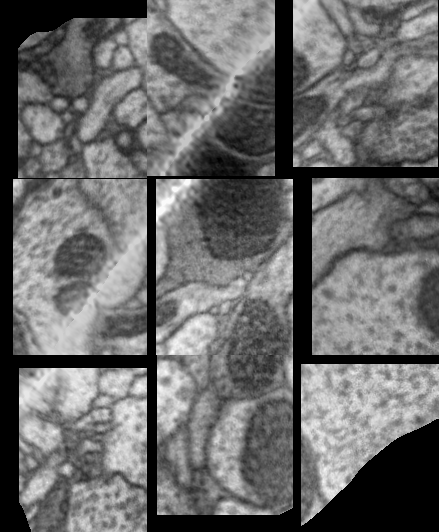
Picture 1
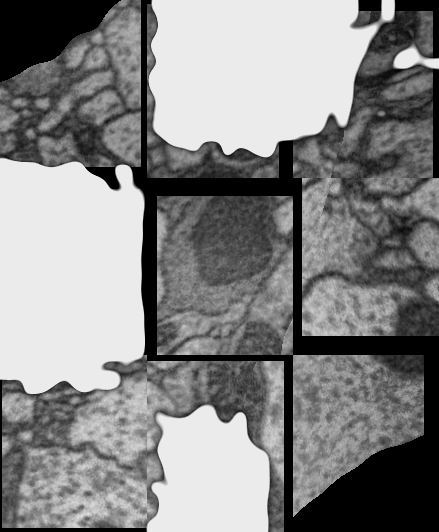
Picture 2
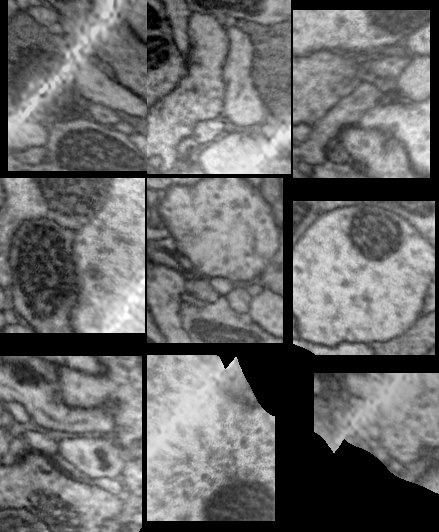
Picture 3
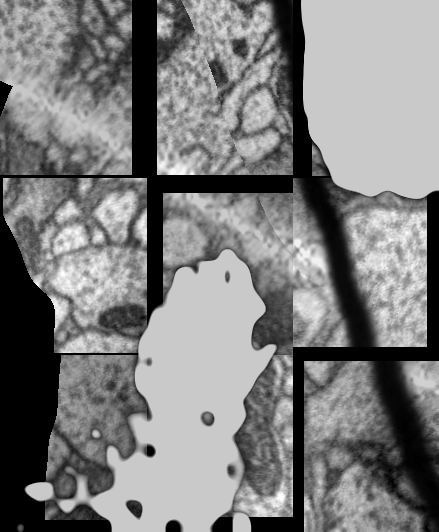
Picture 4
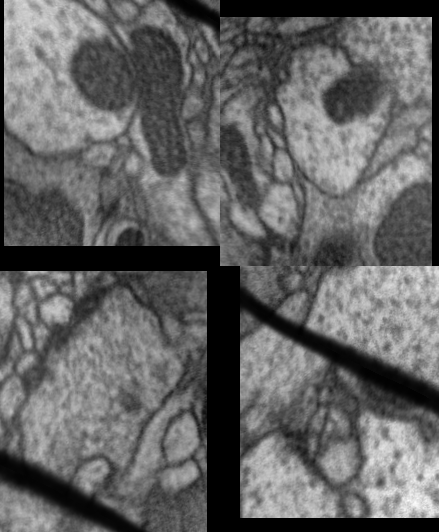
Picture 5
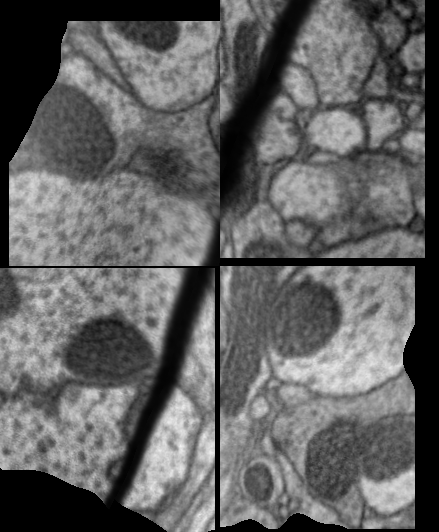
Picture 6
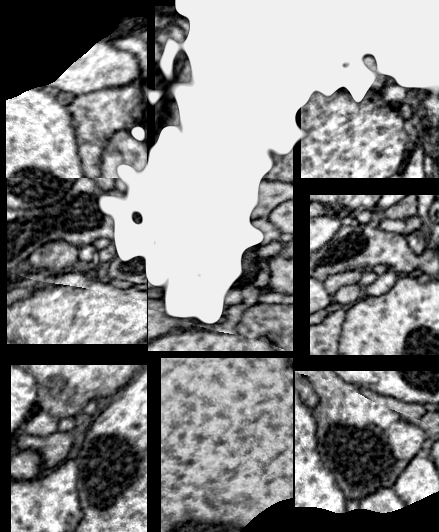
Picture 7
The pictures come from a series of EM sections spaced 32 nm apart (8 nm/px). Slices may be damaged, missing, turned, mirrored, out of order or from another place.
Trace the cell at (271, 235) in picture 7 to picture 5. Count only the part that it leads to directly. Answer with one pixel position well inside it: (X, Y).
(174, 480)

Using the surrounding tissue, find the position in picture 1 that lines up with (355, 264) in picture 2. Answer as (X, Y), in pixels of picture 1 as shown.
(383, 234)

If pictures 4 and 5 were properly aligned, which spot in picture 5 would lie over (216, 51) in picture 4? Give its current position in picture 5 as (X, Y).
(132, 374)

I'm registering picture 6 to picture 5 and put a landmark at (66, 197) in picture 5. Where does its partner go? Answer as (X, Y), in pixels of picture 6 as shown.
(327, 428)

